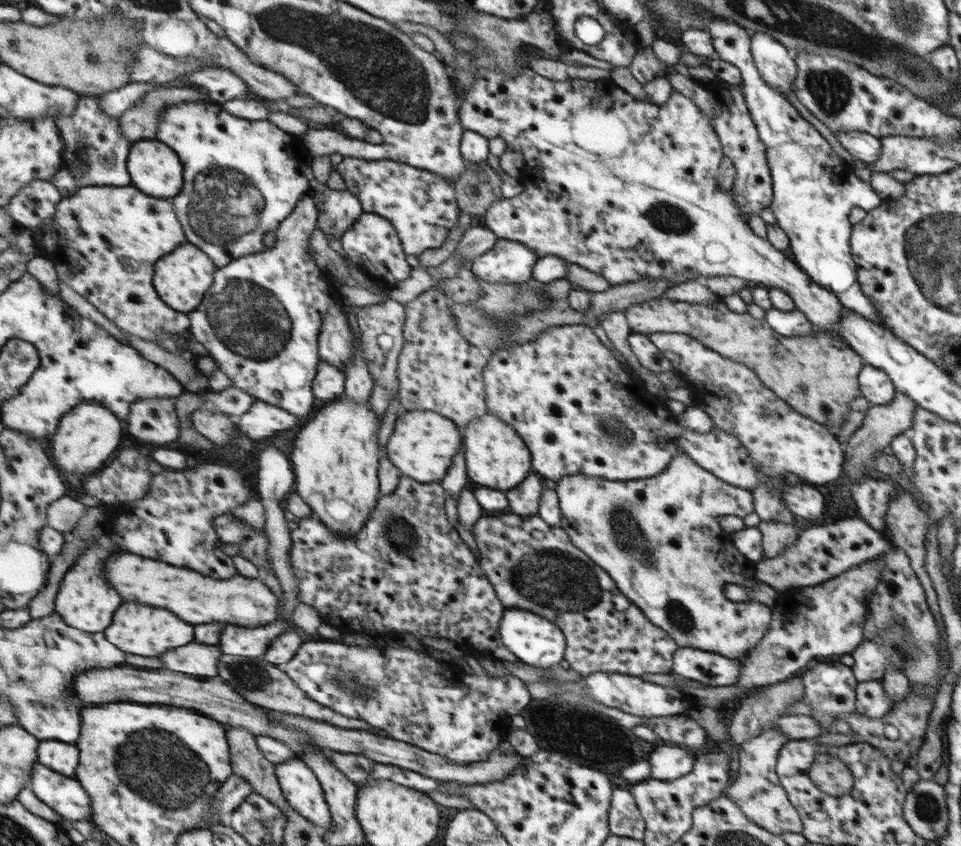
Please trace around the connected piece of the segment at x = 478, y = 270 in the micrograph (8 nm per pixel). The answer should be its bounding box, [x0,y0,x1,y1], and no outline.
[469,239,537,285]

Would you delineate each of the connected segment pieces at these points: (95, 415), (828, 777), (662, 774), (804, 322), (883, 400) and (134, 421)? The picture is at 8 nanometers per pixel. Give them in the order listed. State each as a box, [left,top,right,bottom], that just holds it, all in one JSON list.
[[48,401,125,477],[808,753,853,797],[648,746,695,780],[764,307,813,336],[859,365,896,406],[128,398,181,446]]

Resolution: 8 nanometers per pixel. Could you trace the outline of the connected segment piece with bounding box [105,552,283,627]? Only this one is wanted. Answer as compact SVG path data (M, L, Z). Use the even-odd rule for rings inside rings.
M117 552L105 562L105 577L117 584L117 590L125 596L125 600L139 600L143 604L169 608L189 624L223 622L227 626L265 627L283 615L281 601L261 578L247 578L241 574L229 579L215 579L187 567L177 568L177 565L129 552Z

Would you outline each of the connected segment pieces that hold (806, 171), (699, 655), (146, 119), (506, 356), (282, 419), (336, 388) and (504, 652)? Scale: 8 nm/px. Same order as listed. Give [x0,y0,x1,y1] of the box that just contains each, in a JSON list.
[[704,16,884,326],[672,646,741,686],[119,85,214,144],[484,322,762,492],[238,399,299,441],[313,360,346,402],[290,475,517,664]]

